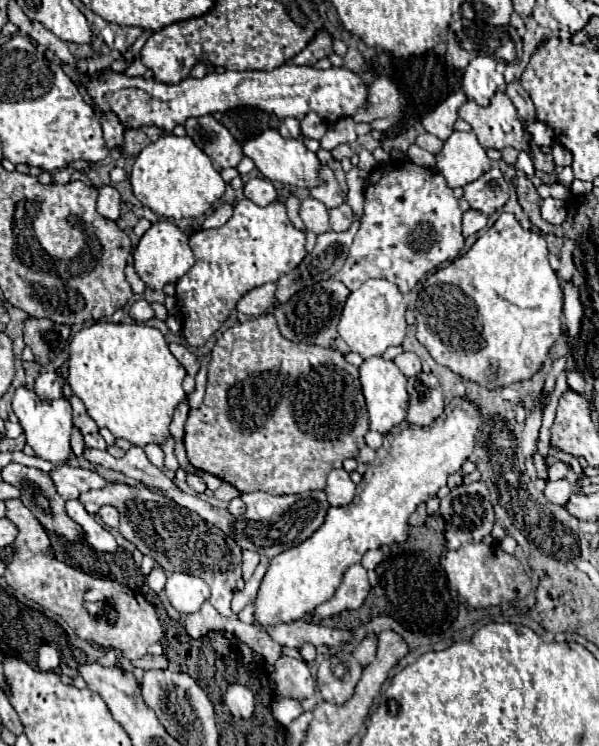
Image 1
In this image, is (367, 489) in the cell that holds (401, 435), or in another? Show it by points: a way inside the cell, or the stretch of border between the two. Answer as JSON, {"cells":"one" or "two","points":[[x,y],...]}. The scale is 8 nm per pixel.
{"cells":"one","points":[[397,466]]}

